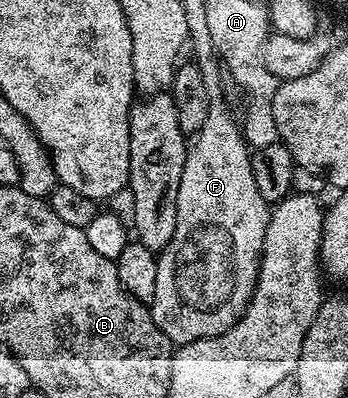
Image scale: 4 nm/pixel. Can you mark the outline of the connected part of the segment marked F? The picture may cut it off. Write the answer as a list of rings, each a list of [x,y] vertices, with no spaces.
[[[213,105],[208,111],[206,120],[202,124],[199,134],[195,135],[194,141],[188,146],[188,155],[184,161],[182,168],[182,180],[178,184],[178,192],[176,193],[176,227],[174,228],[174,236],[159,251],[156,267],[158,268],[158,280],[154,284],[154,296],[150,303],[152,311],[152,319],[156,327],[160,329],[161,334],[167,336],[168,341],[173,344],[183,344],[193,342],[199,338],[209,338],[210,336],[218,336],[222,332],[226,332],[230,327],[238,321],[244,314],[244,310],[252,300],[252,293],[256,287],[256,277],[260,271],[260,253],[264,250],[264,237],[266,236],[266,228],[268,227],[268,215],[270,213],[269,203],[262,200],[262,192],[258,192],[258,188],[254,185],[254,174],[252,172],[252,154],[249,147],[245,143],[243,133],[238,126],[232,123],[232,118],[228,114],[224,114],[224,110],[220,106]]]

